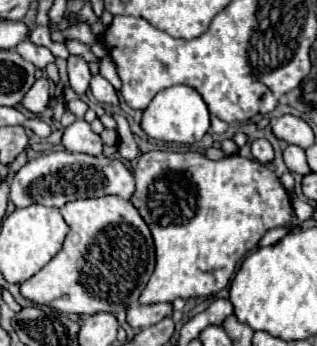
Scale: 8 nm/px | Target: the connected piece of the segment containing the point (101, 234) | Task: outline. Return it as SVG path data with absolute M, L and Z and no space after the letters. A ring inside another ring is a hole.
M103 196L67 202L61 208L61 214L69 224L69 234L65 238L63 250L57 256L53 256L53 260L45 268L41 268L33 278L21 284L21 294L35 304L45 304L59 312L79 316L97 312L115 314L135 304L155 268L155 250L151 232L143 222L143 218L139 216L137 208L129 200L123 200L119 196Z

